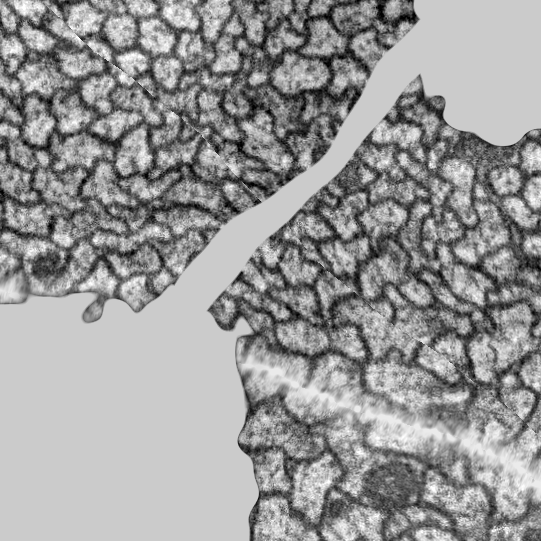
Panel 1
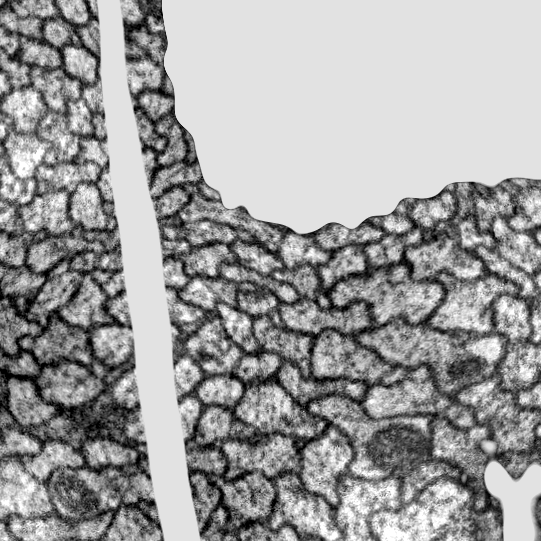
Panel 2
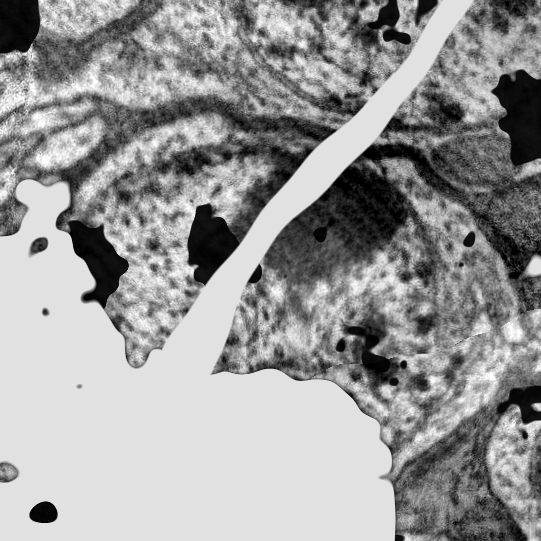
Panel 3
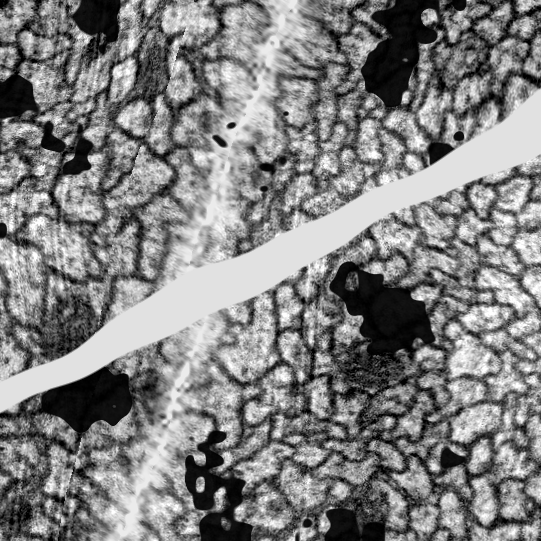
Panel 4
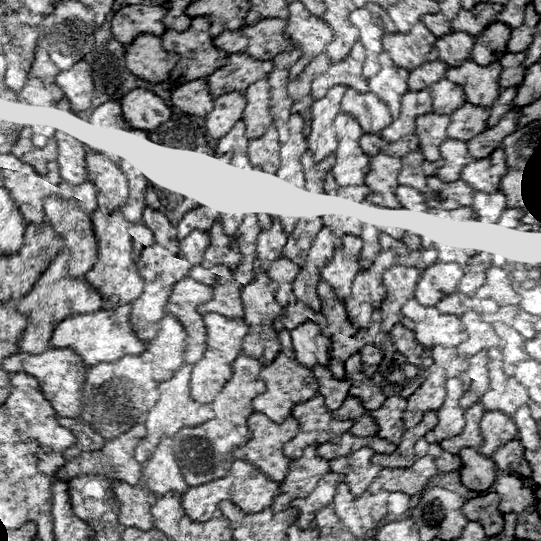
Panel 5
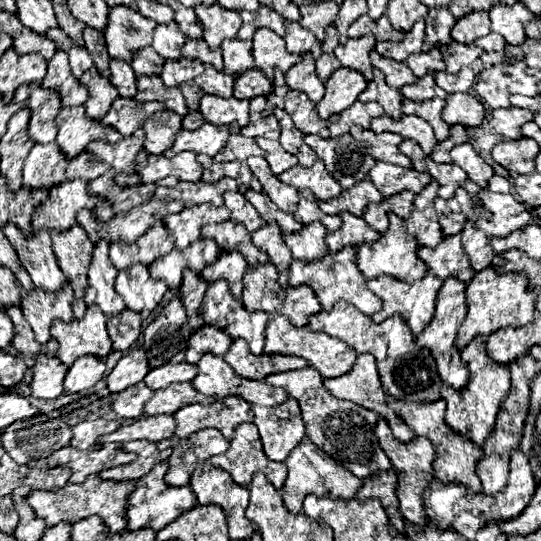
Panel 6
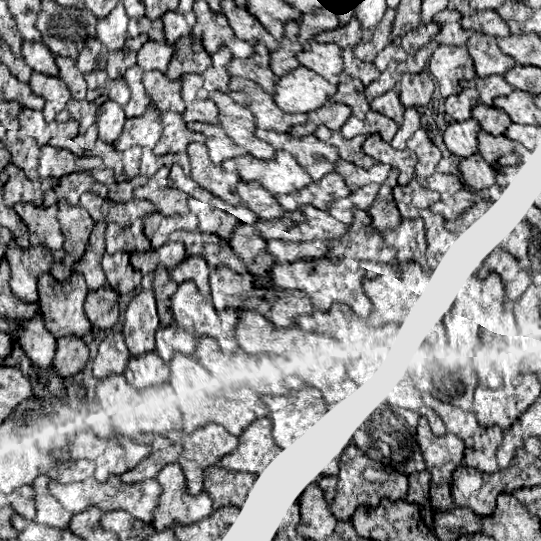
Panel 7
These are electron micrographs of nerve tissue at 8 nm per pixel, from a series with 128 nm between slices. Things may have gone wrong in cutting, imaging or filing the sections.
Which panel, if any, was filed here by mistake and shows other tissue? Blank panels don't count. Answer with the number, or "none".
3

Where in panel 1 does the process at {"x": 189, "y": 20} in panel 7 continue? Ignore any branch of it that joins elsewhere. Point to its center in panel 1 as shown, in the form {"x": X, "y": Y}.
{"x": 196, "y": 54}

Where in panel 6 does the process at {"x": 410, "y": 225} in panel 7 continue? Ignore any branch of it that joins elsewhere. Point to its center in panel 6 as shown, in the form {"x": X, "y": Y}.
{"x": 448, "y": 260}

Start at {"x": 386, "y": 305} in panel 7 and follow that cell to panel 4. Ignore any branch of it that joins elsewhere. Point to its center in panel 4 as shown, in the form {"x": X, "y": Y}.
{"x": 223, "y": 399}

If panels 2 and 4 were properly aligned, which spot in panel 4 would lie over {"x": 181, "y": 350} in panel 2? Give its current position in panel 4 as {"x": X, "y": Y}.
{"x": 202, "y": 97}

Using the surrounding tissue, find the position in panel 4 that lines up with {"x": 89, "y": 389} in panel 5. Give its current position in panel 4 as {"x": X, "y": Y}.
{"x": 55, "y": 300}

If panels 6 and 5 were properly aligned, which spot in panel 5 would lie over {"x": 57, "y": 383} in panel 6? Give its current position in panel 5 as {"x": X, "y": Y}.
{"x": 141, "y": 32}

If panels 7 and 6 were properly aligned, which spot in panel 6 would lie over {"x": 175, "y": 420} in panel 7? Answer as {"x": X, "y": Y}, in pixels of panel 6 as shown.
{"x": 165, "y": 424}

